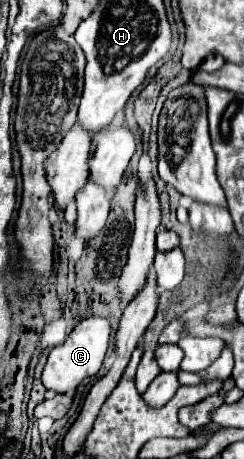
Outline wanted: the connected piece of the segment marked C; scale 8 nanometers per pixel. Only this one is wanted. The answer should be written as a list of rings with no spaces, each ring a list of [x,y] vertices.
[[[86,317],[82,319],[74,331],[68,335],[68,339],[54,347],[48,355],[46,367],[42,371],[42,383],[46,389],[52,389],[56,393],[72,393],[86,377],[94,377],[104,361],[104,355],[110,345],[110,321],[104,317]]]

